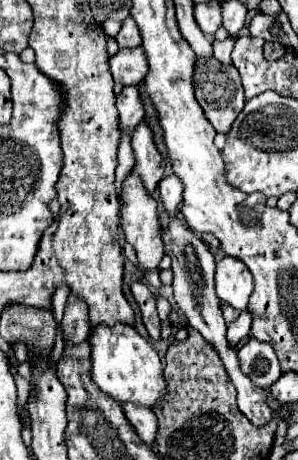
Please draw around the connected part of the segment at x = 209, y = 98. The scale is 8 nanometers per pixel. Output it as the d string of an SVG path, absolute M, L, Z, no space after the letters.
M197 58L195 64L195 96L197 102L201 104L205 116L209 118L209 122L213 124L213 128L219 134L227 134L231 130L233 120L237 118L237 114L243 110L245 98L243 98L243 86L241 86L241 76L237 72L237 68L233 66L225 66L219 60L211 58Z

